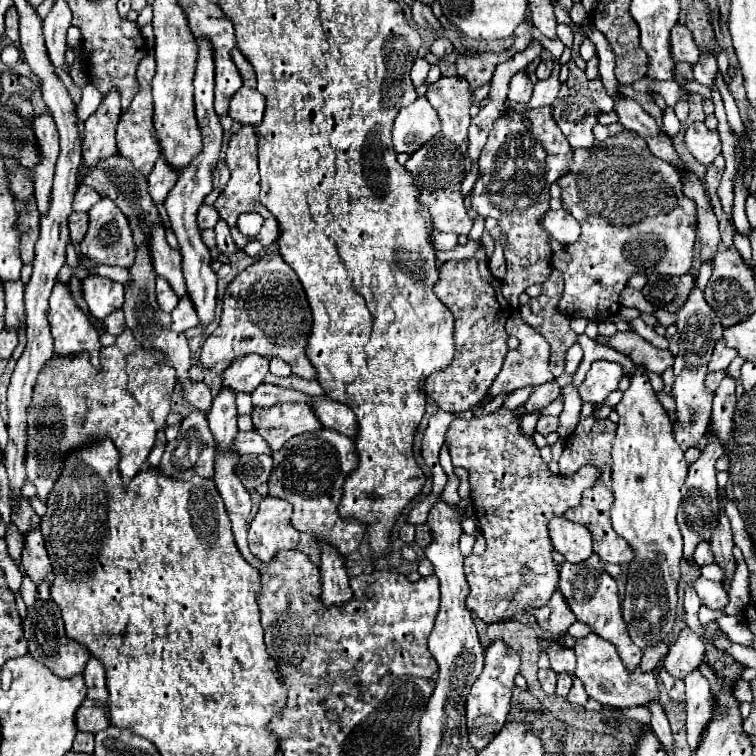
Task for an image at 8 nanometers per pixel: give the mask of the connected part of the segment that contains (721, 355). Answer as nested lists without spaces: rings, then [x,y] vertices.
[[[720,338],[720,340],[716,342],[716,346],[714,346],[714,352],[712,352],[712,358],[710,358],[708,370],[710,370],[710,372],[714,372],[714,370],[724,370],[724,368],[730,366],[730,362],[732,362],[736,356],[738,356],[736,350],[726,348],[724,340]]]

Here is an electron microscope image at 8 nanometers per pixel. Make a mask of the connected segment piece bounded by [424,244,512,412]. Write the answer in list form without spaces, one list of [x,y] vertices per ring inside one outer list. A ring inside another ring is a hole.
[[[484,244],[470,260],[452,260],[444,262],[438,270],[438,282],[434,286],[436,296],[450,308],[454,314],[454,360],[452,364],[436,374],[426,378],[426,394],[440,406],[444,412],[466,412],[472,410],[488,392],[496,374],[502,368],[502,362],[508,354],[508,334],[504,324],[512,314],[506,298],[500,292],[502,280],[494,278],[488,270],[488,258]]]

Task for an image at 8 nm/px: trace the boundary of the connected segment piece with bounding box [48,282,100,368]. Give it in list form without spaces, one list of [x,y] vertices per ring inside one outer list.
[[[56,282],[54,290],[52,290],[48,322],[50,322],[56,354],[88,352],[92,366],[94,368],[100,366],[100,362],[96,358],[100,352],[98,332],[88,322],[86,314],[82,314],[82,310],[72,300],[72,294],[66,284]]]

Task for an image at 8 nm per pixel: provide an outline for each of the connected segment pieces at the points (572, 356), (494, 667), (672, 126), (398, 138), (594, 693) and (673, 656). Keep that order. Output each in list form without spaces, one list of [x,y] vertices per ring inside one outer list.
[[[578,343],[573,344],[566,352],[566,374],[573,374],[583,357],[583,350]]]
[[[494,640],[484,648],[484,670],[472,684],[468,696],[466,696],[466,726],[470,744],[476,750],[486,748],[492,738],[504,728],[506,716],[510,712],[510,696],[514,688],[514,676],[520,670],[520,654],[516,654],[512,648],[508,648],[506,642]]]
[[[666,107],[663,111],[663,126],[670,137],[678,134],[680,129],[680,122],[674,112],[674,109]]]
[[[422,96],[410,106],[402,108],[394,120],[394,150],[414,152],[440,132],[440,120],[430,102]]]
[[[588,634],[586,638],[576,640],[576,646],[572,648],[576,652],[576,676],[582,680],[584,690],[590,698],[598,700],[604,706],[612,708],[626,708],[626,706],[644,706],[650,698],[658,698],[658,686],[656,676],[640,672],[640,668],[632,674],[626,672],[626,666],[622,664],[616,648],[602,640],[598,634]]]
[[[684,628],[676,642],[670,646],[668,656],[664,658],[664,670],[674,678],[684,680],[698,668],[698,664],[704,658],[704,650],[706,646],[702,638],[694,634],[690,628]]]

